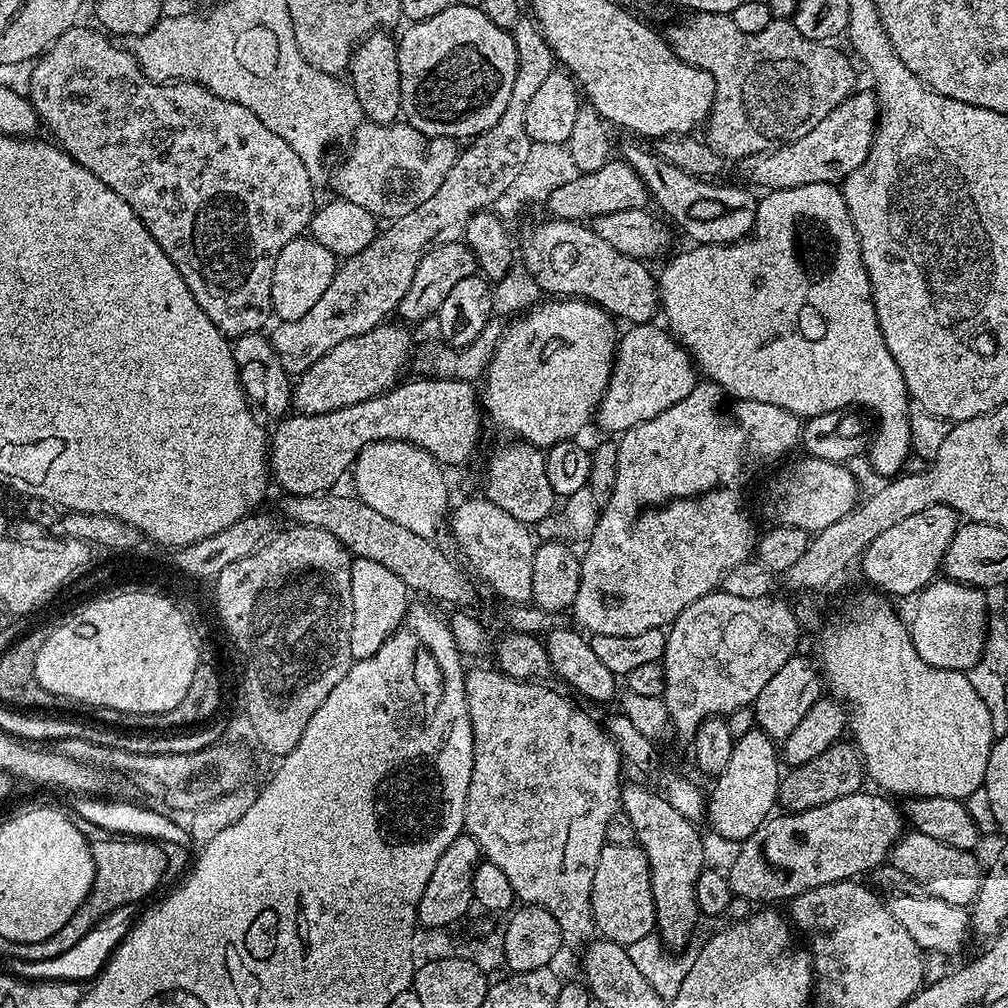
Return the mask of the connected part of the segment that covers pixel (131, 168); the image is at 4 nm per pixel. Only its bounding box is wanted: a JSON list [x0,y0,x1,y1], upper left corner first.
[27,26,318,338]

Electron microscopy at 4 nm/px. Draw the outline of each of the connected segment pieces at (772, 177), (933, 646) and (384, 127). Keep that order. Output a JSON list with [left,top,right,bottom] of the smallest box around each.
[[739,91,880,190],[908,578,988,671],[332,122,458,222]]

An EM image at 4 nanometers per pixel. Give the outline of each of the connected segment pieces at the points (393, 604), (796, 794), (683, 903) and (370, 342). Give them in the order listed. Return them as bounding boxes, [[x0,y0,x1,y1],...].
[[350,559,410,661],[778,742,866,813],[620,783,706,949],[292,323,412,416]]

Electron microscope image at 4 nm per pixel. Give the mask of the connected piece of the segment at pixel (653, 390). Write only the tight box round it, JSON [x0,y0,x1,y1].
[594,322,698,434]

